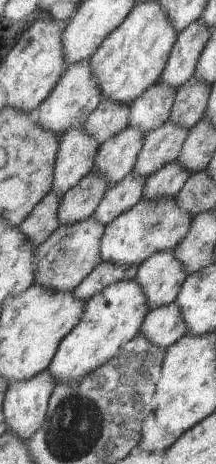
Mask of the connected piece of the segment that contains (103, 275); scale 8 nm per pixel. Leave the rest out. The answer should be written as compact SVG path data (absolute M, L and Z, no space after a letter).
M101 261L86 278L82 284L73 290L73 295L85 302L94 294L102 292L103 288L116 284L118 281L134 279L137 274L138 265L123 265L114 261Z

